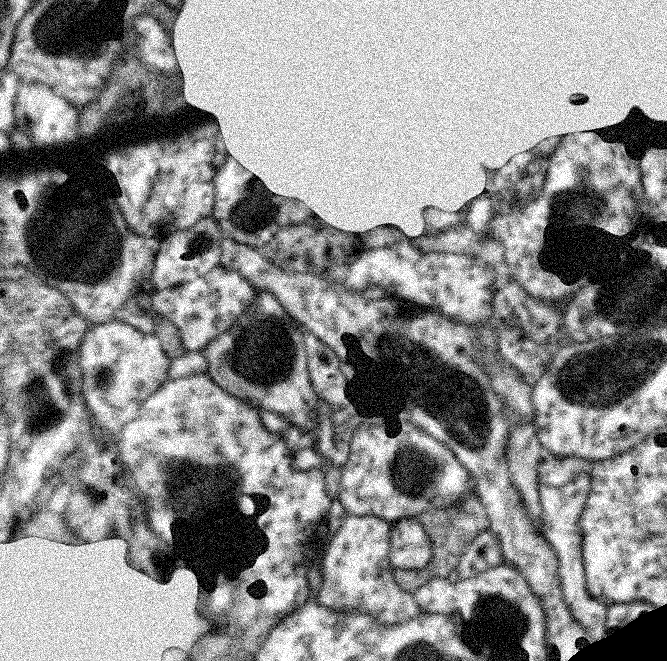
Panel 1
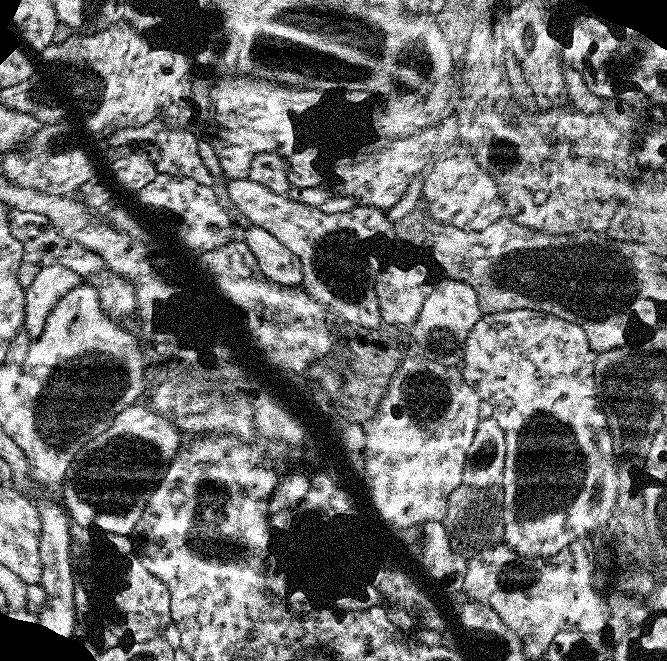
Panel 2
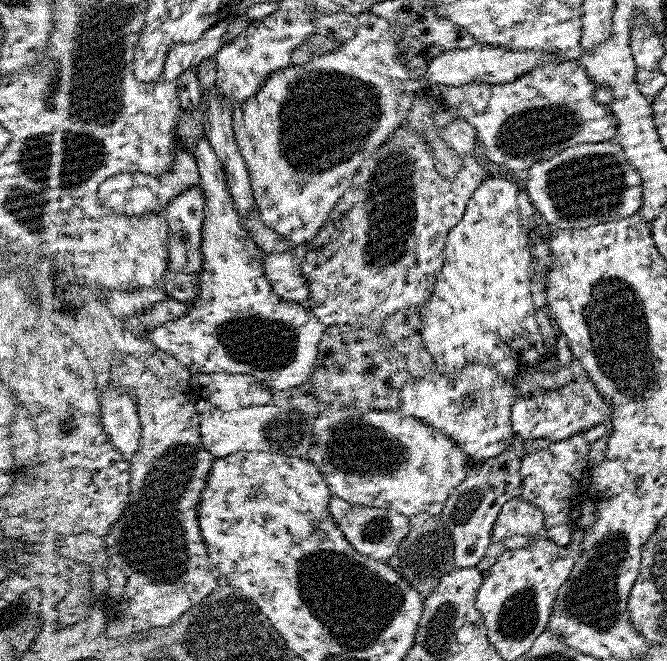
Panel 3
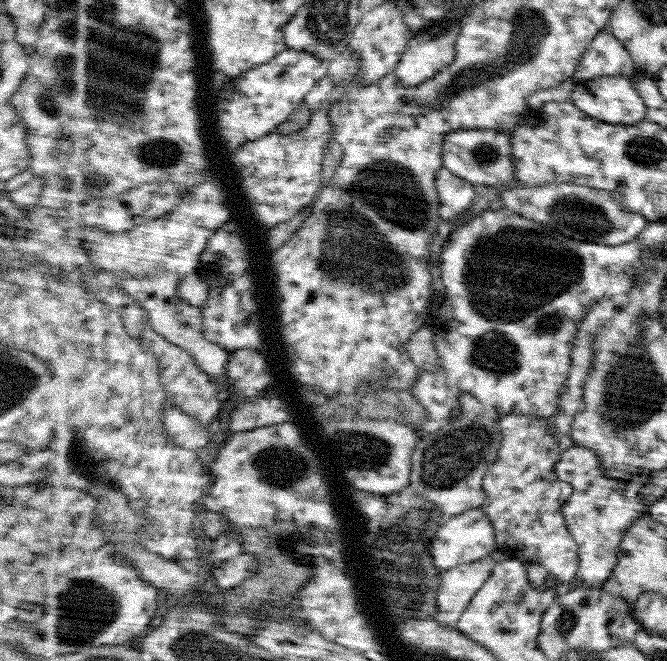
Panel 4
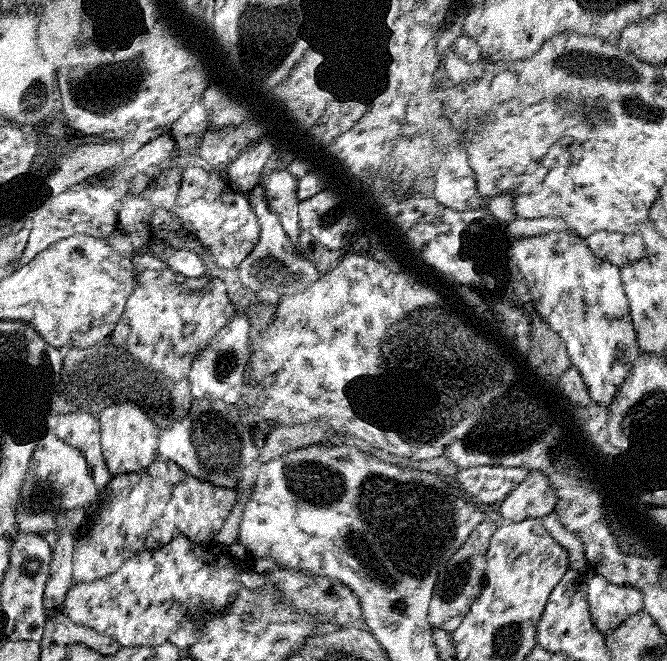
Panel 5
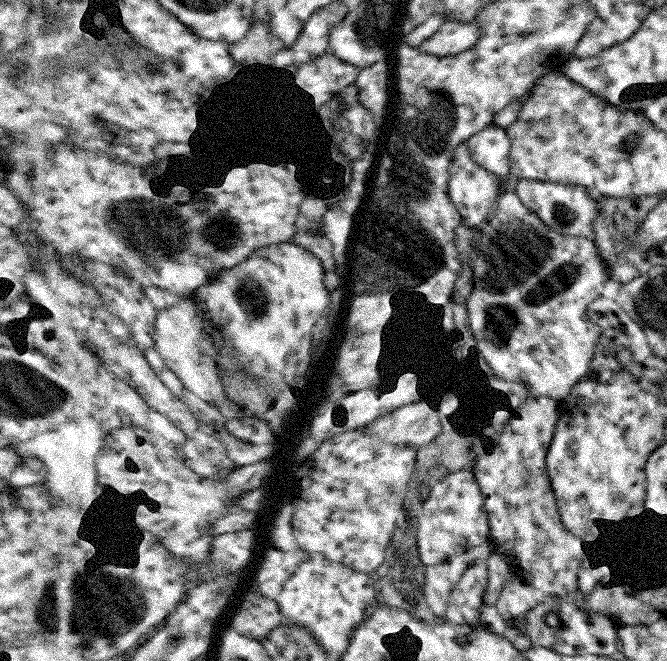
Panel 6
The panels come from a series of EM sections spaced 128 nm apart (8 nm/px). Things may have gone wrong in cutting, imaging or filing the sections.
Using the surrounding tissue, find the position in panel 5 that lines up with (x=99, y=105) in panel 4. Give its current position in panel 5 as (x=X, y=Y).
(x=553, y=104)

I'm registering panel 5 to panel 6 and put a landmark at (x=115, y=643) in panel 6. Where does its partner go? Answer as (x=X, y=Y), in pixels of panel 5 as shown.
(x=75, y=98)

